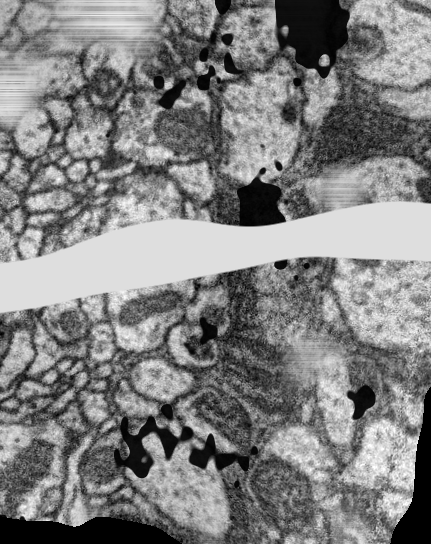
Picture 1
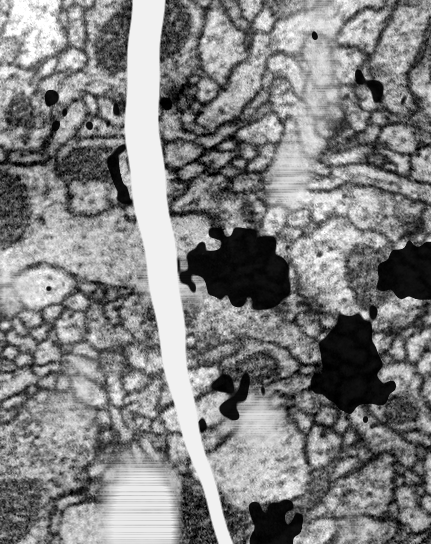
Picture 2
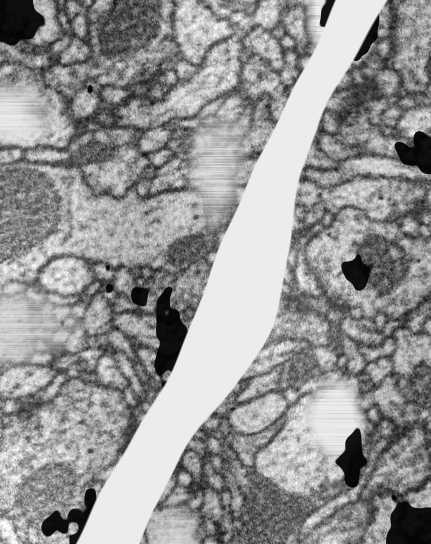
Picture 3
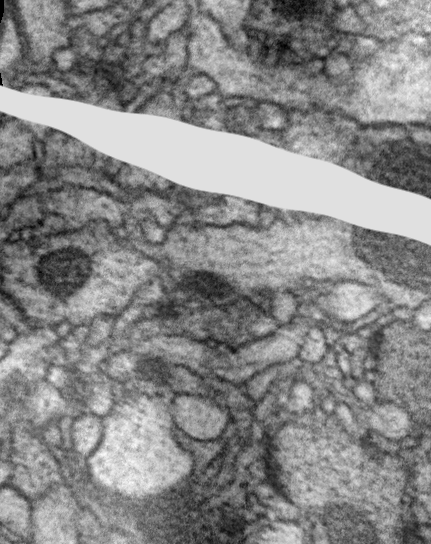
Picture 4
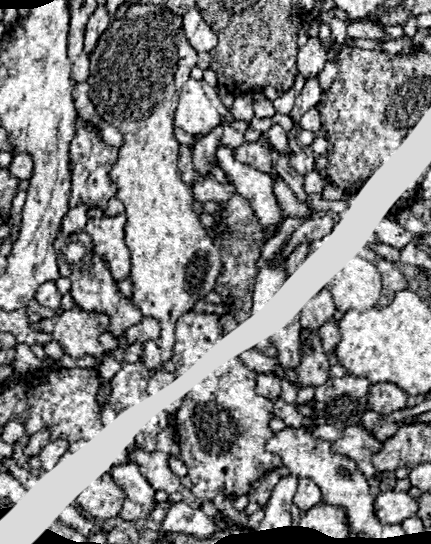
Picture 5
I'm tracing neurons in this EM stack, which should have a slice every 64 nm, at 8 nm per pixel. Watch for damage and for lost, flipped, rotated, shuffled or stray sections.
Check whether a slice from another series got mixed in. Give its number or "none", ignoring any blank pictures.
1

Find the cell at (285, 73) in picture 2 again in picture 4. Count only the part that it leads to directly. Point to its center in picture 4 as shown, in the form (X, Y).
(171, 19)

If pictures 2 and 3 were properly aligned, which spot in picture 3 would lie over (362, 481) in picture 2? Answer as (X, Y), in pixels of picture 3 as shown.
(400, 461)

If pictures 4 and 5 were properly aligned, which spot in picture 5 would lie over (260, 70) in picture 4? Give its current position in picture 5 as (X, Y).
(32, 240)

